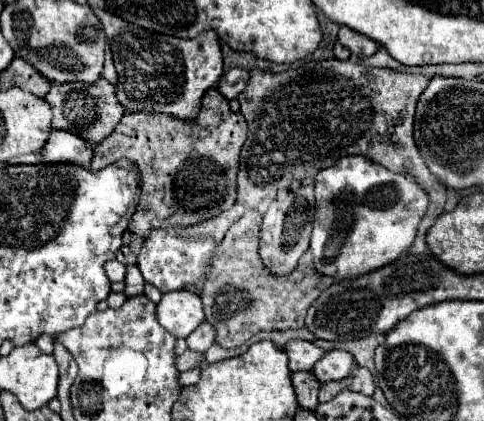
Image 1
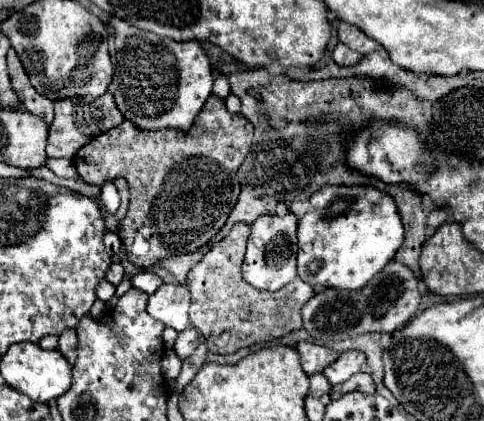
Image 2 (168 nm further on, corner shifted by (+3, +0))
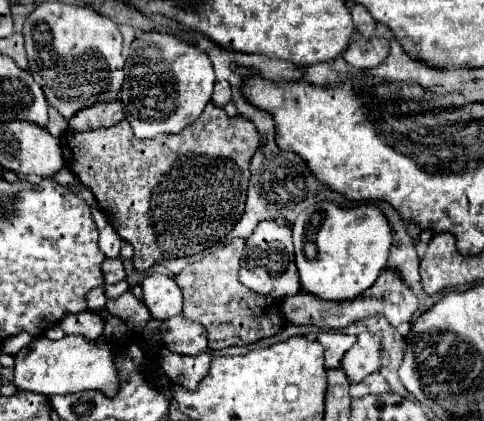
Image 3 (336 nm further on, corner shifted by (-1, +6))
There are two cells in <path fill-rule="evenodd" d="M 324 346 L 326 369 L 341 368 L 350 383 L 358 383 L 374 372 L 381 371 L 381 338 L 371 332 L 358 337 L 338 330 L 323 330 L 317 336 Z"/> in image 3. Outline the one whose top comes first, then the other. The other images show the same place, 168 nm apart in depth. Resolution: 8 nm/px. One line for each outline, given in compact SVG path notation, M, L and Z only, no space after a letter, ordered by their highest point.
M323 330L315 338L325 348L324 358L326 369L341 368L344 355L357 340L357 336L344 334L338 330Z
M363 332L343 358L343 370L350 383L358 383L374 372L381 371L381 338L371 332Z

